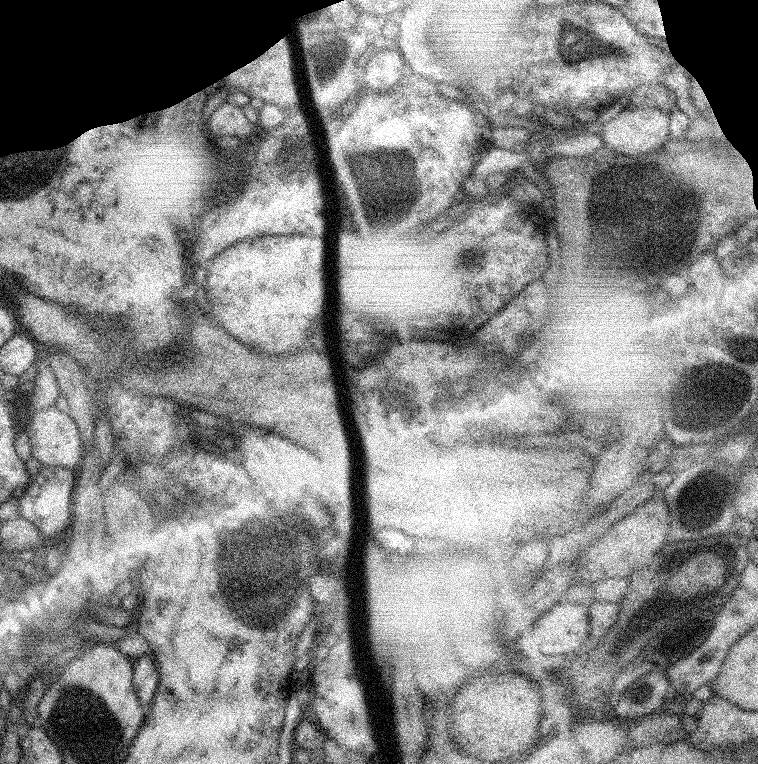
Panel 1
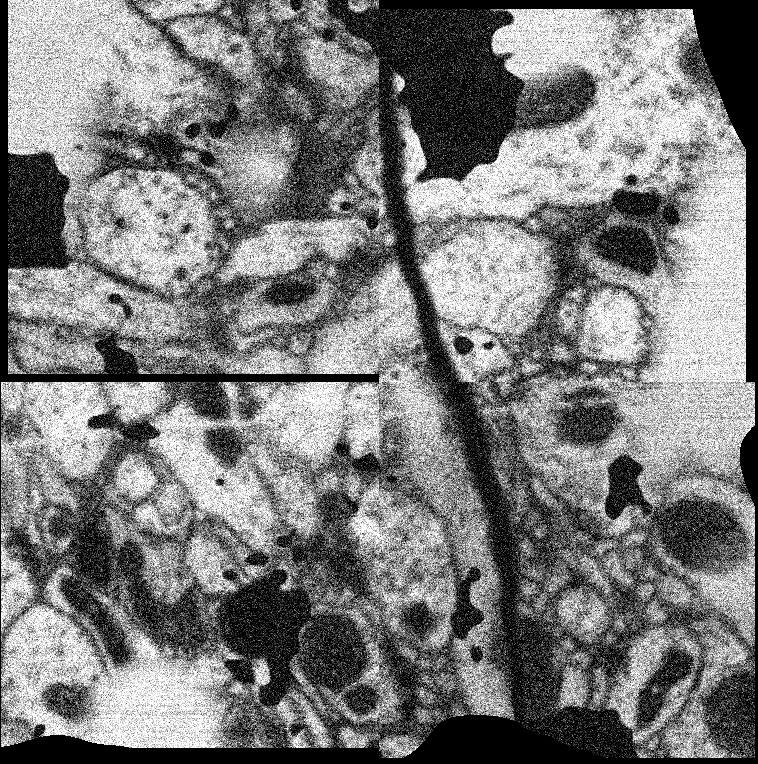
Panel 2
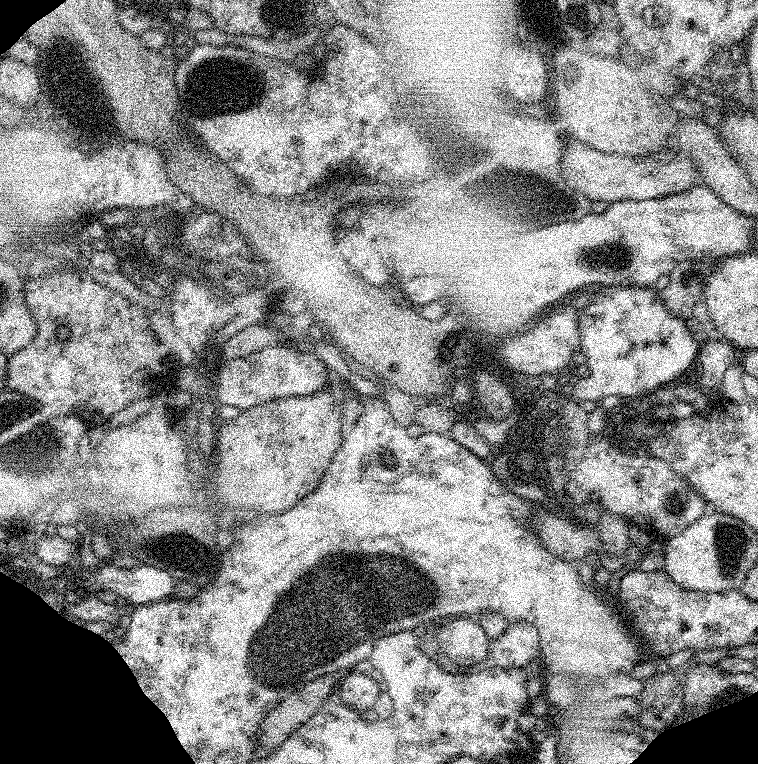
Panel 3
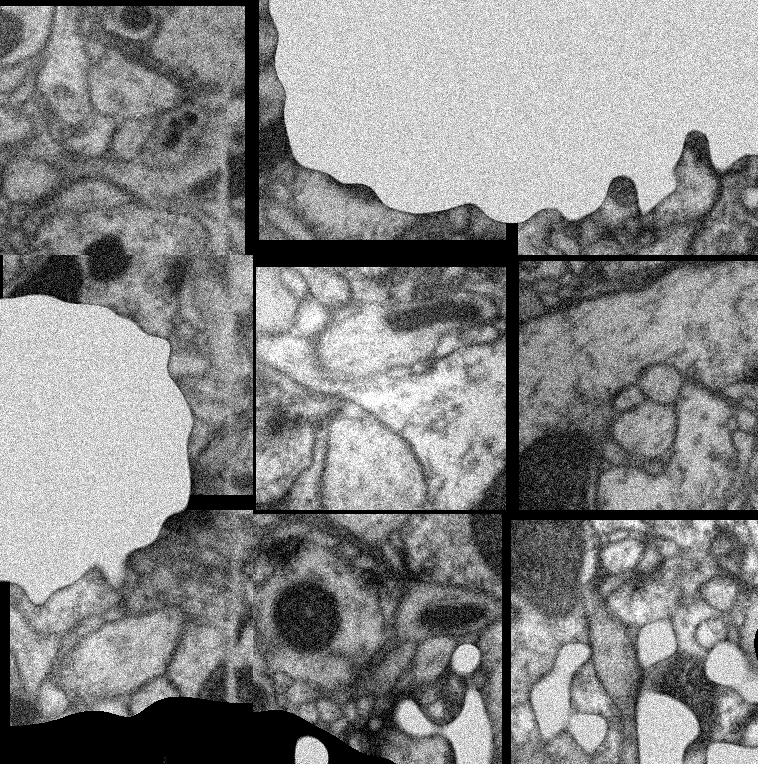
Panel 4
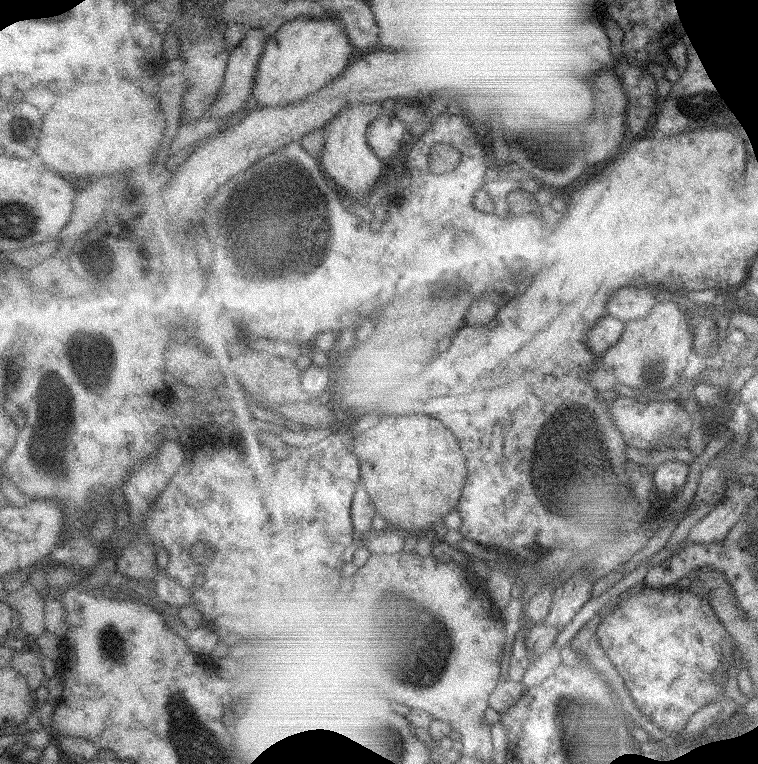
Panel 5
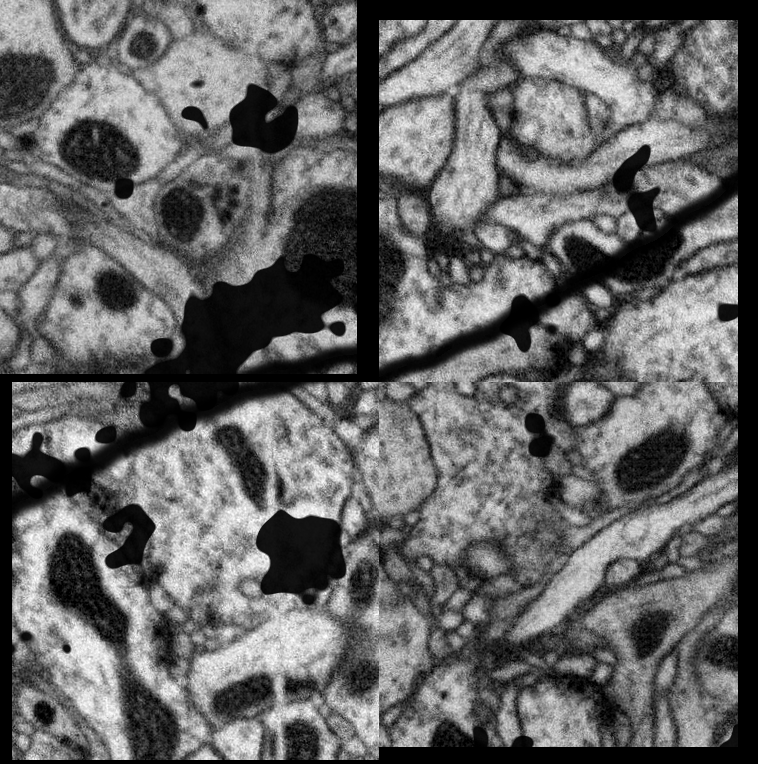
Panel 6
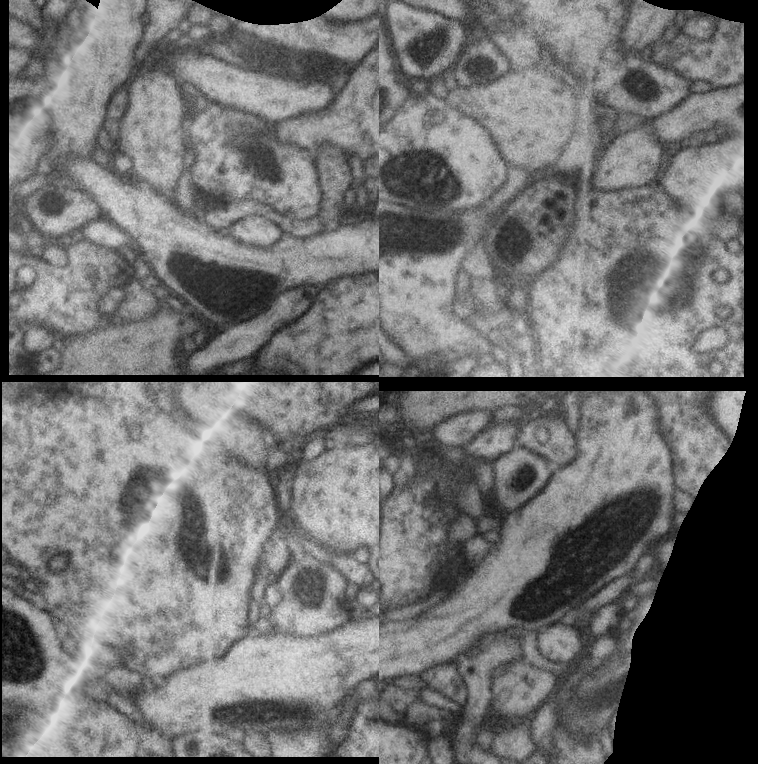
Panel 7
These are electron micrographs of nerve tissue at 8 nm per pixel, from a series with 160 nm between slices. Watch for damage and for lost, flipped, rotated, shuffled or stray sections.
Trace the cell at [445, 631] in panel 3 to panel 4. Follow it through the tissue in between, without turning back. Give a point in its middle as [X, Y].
[648, 432]

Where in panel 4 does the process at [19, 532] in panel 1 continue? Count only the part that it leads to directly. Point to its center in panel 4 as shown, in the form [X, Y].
[663, 384]

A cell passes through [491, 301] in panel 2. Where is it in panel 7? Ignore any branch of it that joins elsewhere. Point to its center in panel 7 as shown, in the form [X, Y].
[344, 500]

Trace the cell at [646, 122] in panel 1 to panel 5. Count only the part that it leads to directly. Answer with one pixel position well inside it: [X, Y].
[5, 697]

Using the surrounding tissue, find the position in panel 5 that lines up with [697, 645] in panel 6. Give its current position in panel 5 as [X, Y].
[757, 524]

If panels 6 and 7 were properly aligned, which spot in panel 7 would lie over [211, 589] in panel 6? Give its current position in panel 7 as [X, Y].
[146, 623]

